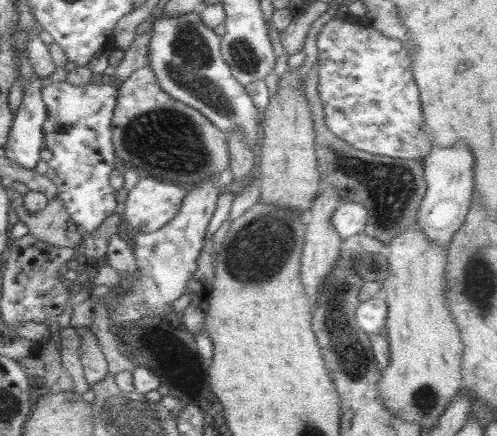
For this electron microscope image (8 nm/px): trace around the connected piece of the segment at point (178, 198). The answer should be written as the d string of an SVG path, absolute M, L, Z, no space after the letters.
M142 175L128 191L128 200L120 210L128 220L130 231L154 232L174 218L184 204L187 187Z

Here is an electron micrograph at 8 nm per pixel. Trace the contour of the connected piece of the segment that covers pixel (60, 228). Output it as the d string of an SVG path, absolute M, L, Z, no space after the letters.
M7 187L10 206L14 207L20 222L29 228L29 233L38 240L58 247L74 247L83 240L84 232L68 214L58 198L52 198L50 205L35 213L24 207L24 194Z

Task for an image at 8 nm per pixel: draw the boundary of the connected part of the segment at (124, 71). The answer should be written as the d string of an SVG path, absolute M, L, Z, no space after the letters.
M142 27L134 42L125 51L120 62L115 63L115 80L111 84L118 87L134 71L149 65L148 45L150 44L149 29Z

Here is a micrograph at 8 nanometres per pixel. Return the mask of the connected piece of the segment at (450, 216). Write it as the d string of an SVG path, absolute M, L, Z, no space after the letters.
M460 140L449 147L433 146L424 160L427 191L417 212L424 234L433 245L447 250L452 235L464 224L474 190L474 156Z

